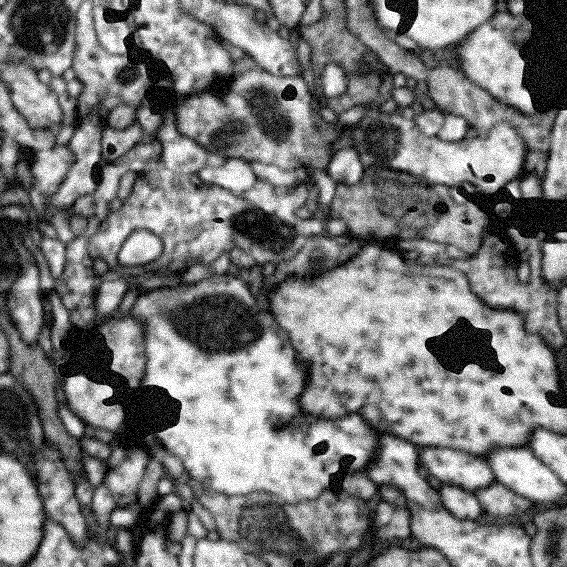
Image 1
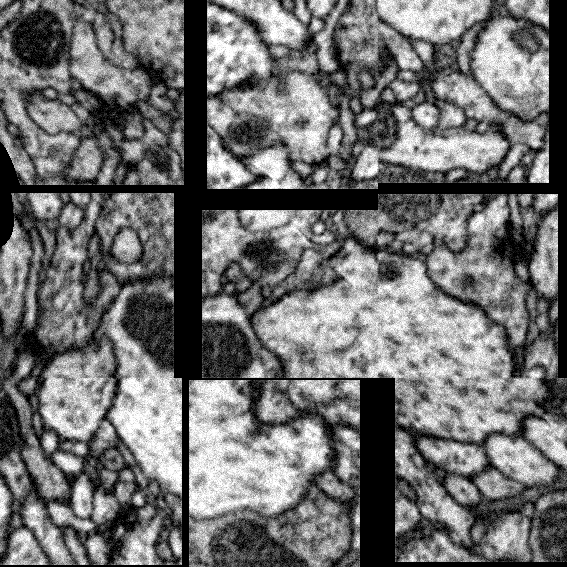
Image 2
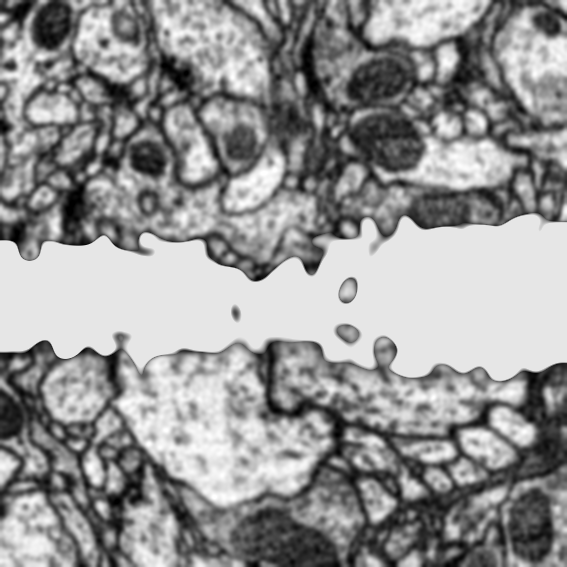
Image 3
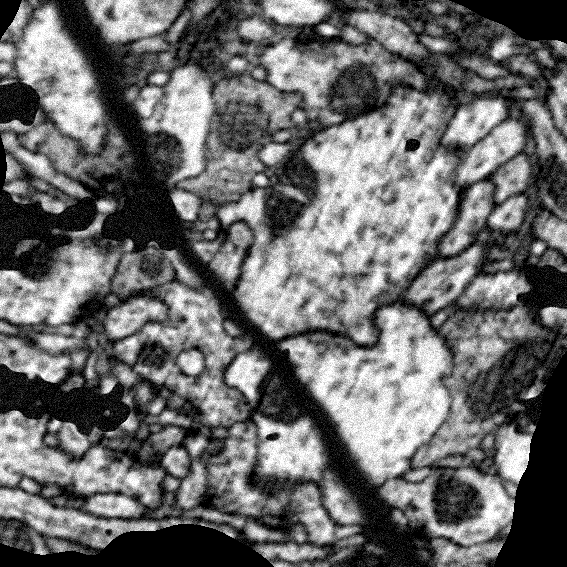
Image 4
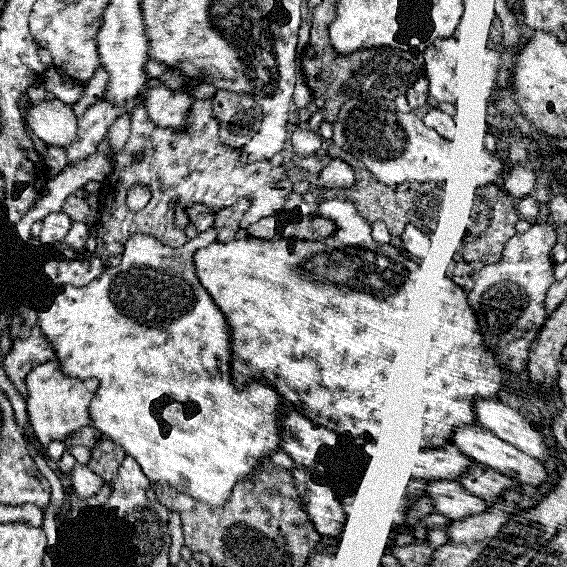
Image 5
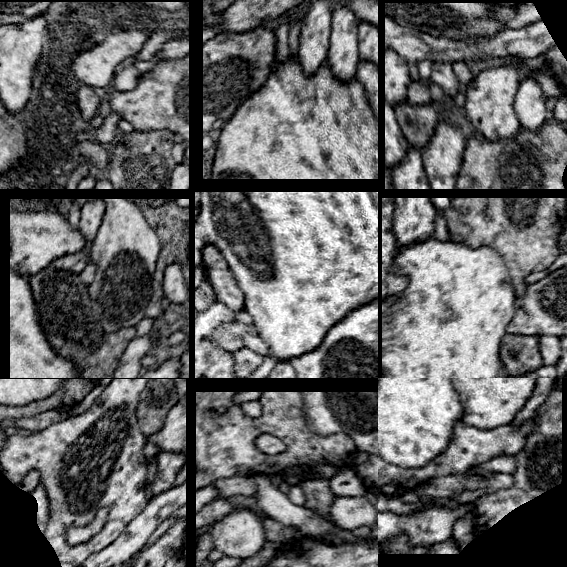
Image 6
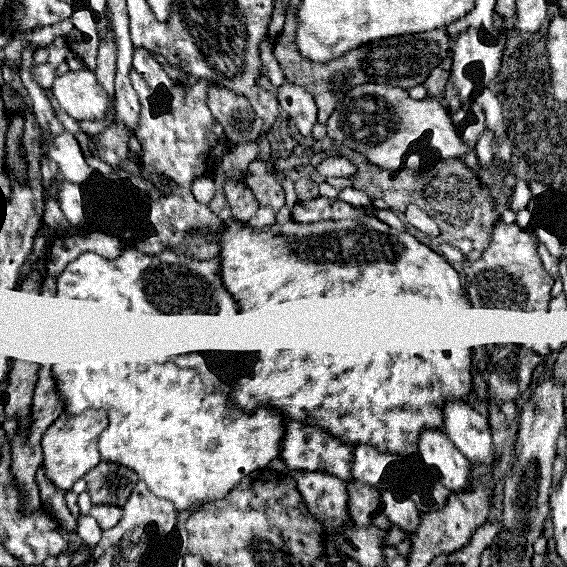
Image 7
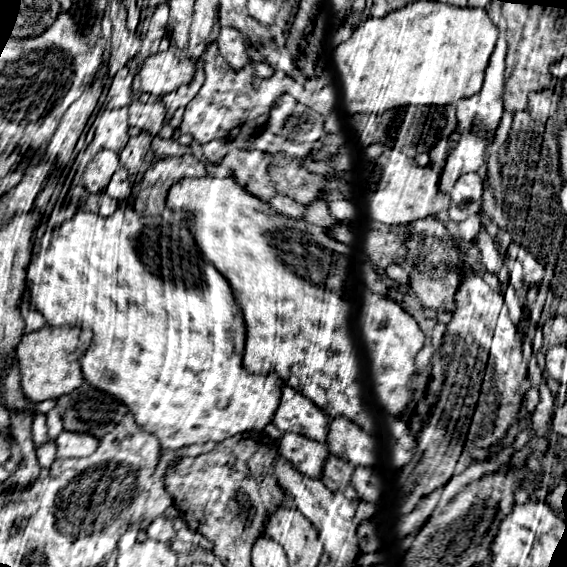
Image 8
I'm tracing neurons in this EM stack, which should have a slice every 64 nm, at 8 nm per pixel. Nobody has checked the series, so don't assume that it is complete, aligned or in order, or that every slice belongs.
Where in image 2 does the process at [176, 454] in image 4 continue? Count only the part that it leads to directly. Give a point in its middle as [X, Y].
[72, 215]

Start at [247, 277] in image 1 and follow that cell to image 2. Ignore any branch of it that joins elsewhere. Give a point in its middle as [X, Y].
[252, 298]

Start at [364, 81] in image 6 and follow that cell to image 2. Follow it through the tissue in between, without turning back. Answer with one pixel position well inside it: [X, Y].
[451, 456]

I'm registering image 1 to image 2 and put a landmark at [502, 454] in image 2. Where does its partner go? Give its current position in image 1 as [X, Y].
[497, 461]

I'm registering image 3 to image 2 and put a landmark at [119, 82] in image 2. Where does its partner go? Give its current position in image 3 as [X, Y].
[126, 67]

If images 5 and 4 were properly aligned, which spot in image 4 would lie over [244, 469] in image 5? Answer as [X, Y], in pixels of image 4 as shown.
[430, 366]

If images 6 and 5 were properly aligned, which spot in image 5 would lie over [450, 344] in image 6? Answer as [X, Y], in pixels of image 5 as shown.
[141, 393]

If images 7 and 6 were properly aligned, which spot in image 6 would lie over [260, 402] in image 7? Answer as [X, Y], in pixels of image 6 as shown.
[391, 285]

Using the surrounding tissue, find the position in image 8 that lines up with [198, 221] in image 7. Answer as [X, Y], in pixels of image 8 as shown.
[195, 180]

